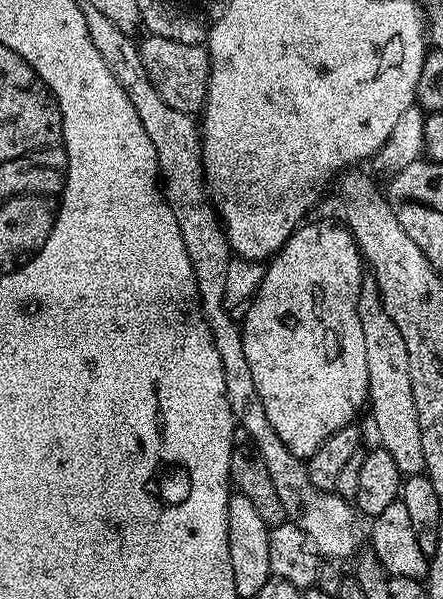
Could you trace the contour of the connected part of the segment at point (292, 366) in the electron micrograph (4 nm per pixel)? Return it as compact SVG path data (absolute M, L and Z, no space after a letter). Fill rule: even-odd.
M306 221L301 224L295 231L290 235L290 239L285 245L283 245L278 254L273 256L265 264L266 272L264 273L263 280L260 281L259 289L250 299L248 306L245 308L246 320L241 320L240 326L242 329L242 340L244 341L244 357L248 360L248 366L252 368L252 381L256 384L256 393L260 393L260 401L264 401L264 413L268 413L268 421L272 421L272 429L276 429L276 433L280 433L280 441L284 441L284 445L288 445L288 449L293 453L296 458L300 460L307 460L310 458L312 453L316 453L316 449L320 449L320 445L326 440L329 435L336 433L341 427L349 427L355 422L354 418L358 415L358 410L365 408L368 403L368 396L366 390L368 389L368 365L364 361L364 333L360 330L360 317L356 313L356 301L358 300L359 287L363 281L363 274L360 273L362 270L362 258L358 252L358 246L354 240L354 236L351 235L349 227L343 225L341 222L338 223L310 223Z

